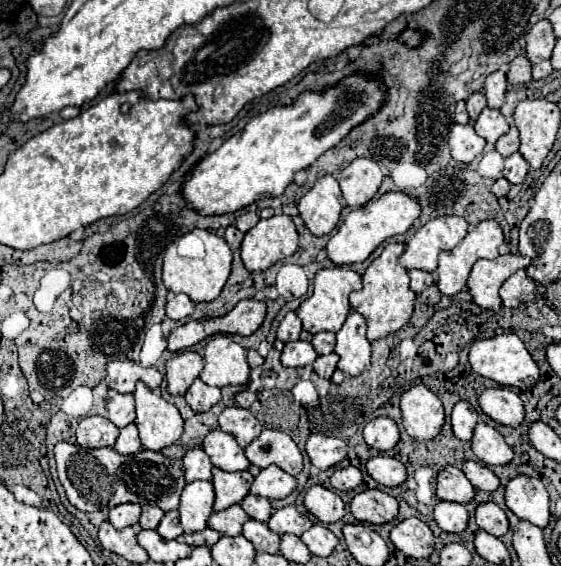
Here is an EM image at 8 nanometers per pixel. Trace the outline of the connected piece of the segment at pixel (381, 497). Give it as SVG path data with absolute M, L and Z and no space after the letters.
M379 489L361 491L351 501L353 517L357 521L371 523L371 525L383 525L393 521L397 517L397 509L399 509L397 499Z

